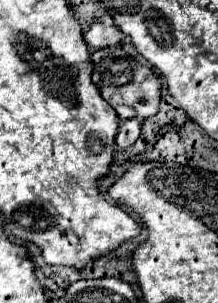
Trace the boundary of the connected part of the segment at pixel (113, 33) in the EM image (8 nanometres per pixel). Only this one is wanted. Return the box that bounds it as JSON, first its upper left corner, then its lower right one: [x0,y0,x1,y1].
[83,21,123,49]

